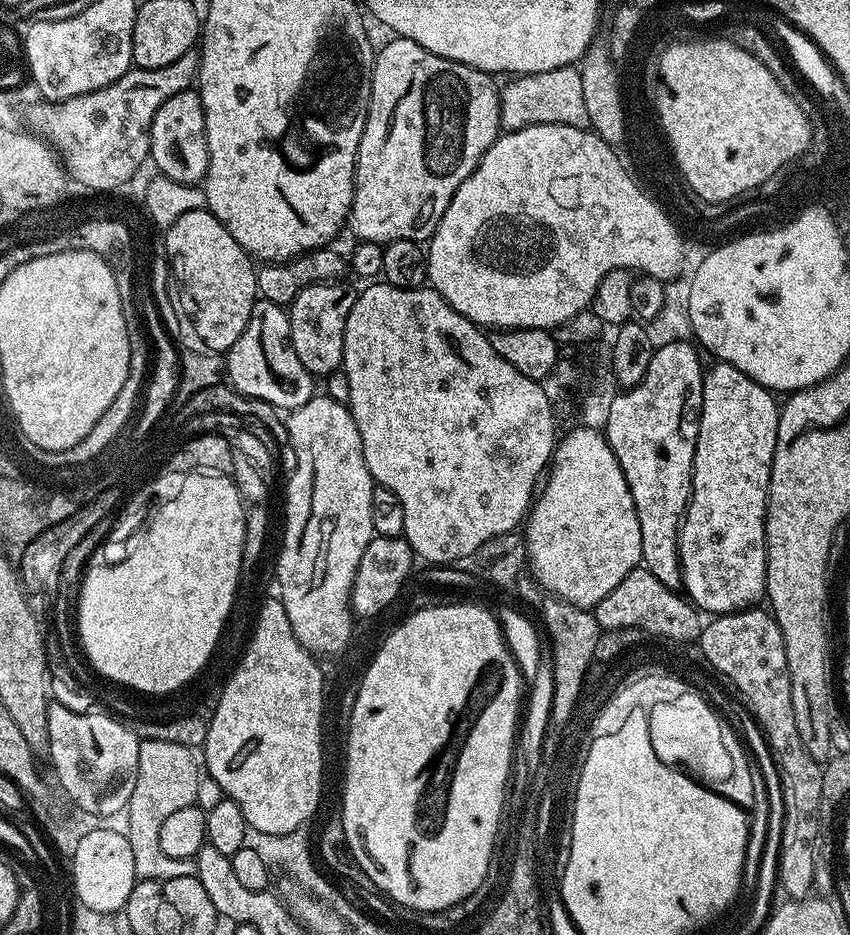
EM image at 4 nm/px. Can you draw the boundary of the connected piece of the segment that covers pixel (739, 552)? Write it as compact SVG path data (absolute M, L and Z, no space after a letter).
M723 362L713 365L704 373L700 425L692 463L692 497L680 521L680 578L687 599L701 613L723 614L759 605L766 596L768 487L781 405L769 389L742 374L742 370Z

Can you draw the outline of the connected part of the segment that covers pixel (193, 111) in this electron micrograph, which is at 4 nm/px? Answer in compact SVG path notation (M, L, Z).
M196 90L179 92L174 98L166 98L154 114L152 123L151 163L156 163L155 171L162 176L174 178L174 182L199 185L208 169L208 143L206 142L206 118Z

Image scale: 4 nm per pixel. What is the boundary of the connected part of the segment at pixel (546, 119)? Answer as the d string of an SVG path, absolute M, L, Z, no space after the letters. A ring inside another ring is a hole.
M569 66L558 70L530 72L509 80L512 81L500 88L500 127L504 132L522 130L535 124L589 127L579 67Z

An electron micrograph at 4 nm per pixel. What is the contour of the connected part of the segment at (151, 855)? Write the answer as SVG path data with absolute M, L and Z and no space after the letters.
M140 741L137 782L126 809L126 835L130 850L134 850L137 880L169 880L196 871L195 859L170 858L170 854L162 854L162 846L158 846L158 830L162 830L162 822L166 822L170 814L182 810L182 806L190 806L199 801L202 768L197 757L195 760L192 756L195 756L193 749L174 742Z

